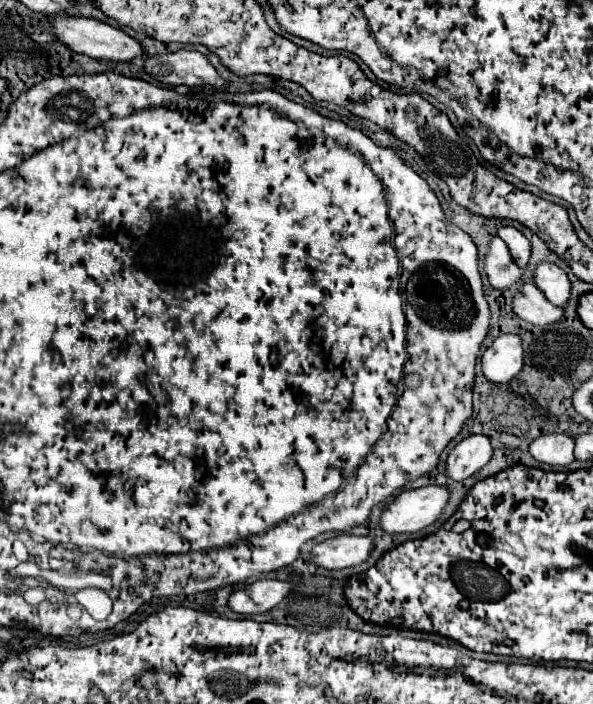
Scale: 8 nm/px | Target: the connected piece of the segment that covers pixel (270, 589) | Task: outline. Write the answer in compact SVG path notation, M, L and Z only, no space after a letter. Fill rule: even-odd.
M258 579L250 585L240 585L228 597L228 607L240 615L266 613L276 607L290 591L294 583L290 581L274 581L274 579Z

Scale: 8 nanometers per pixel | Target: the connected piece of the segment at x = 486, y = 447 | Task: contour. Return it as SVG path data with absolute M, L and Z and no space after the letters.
M470 435L462 439L446 459L446 475L452 481L464 481L484 467L492 457L490 439L484 435Z

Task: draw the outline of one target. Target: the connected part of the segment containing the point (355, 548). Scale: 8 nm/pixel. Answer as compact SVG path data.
M338 535L318 543L310 555L312 563L322 569L344 569L360 565L368 559L372 551L370 537L354 537L354 535Z

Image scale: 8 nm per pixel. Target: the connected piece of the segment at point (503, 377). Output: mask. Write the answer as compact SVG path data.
M512 333L496 337L480 355L480 365L484 377L492 383L508 383L514 379L524 365L520 337Z

